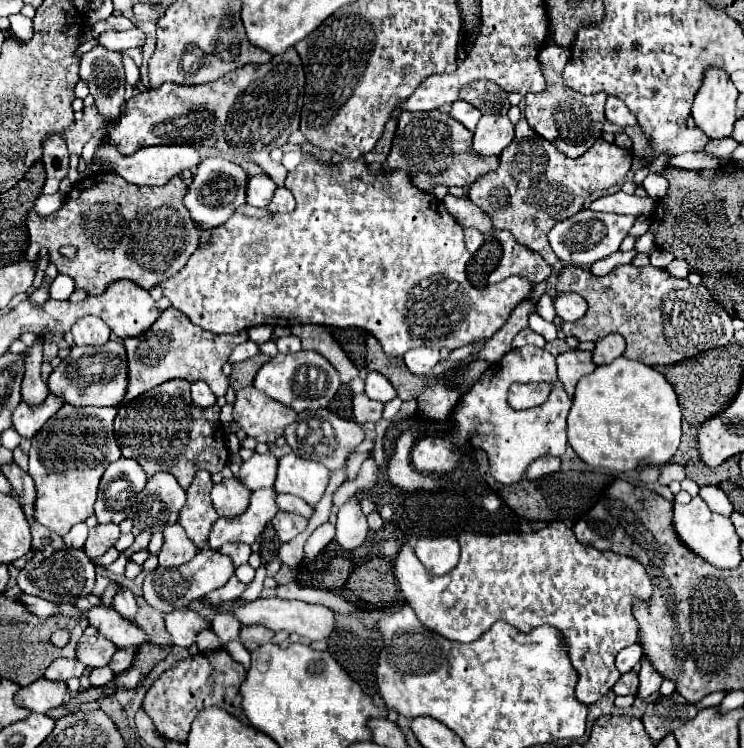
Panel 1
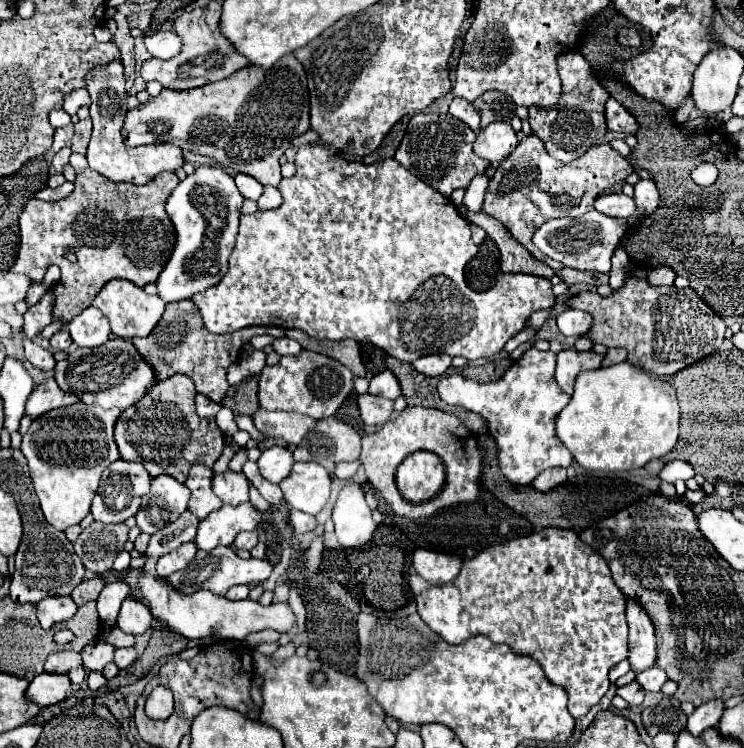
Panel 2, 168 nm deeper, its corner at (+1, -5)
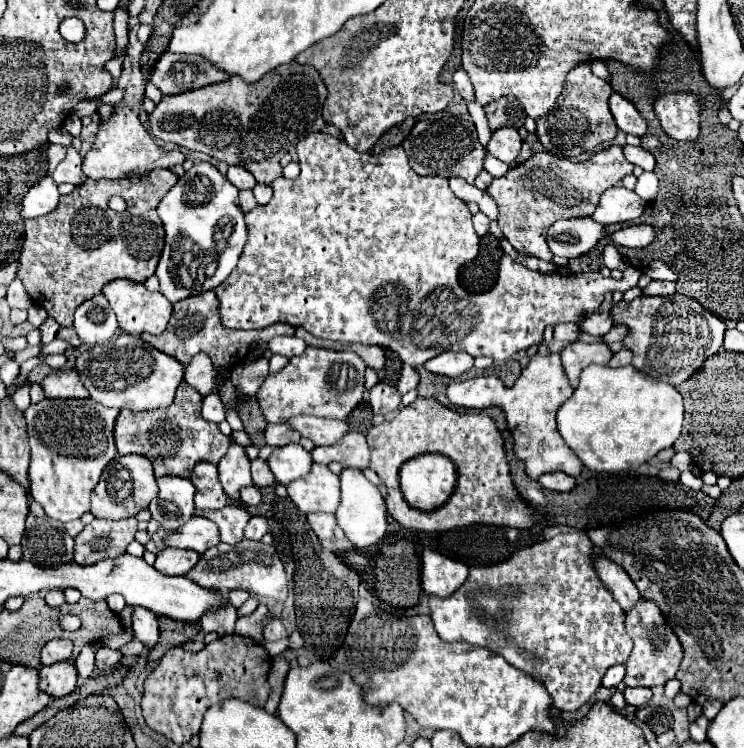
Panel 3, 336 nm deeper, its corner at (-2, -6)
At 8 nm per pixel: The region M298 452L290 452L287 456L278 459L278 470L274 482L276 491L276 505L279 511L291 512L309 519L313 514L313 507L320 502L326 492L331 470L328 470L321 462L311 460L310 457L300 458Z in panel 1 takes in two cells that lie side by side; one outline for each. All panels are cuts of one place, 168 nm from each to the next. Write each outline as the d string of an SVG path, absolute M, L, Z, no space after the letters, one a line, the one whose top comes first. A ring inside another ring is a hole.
M290 452L278 459L278 470L274 482L276 493L299 496L311 507L315 507L326 492L331 470L310 457L300 458L298 452Z
M276 493L276 505L279 511L291 512L309 519L313 514L313 507L302 500L299 496L285 493Z

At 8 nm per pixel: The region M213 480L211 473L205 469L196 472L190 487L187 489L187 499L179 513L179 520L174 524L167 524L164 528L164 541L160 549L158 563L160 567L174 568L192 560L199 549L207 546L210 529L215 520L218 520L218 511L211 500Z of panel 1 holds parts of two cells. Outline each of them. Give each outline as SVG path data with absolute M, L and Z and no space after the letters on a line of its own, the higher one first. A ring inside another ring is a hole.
M205 469L196 472L187 489L186 503L182 506L177 521L190 540L198 545L198 549L207 546L212 524L219 517L211 500L211 488L213 488L211 473Z
M167 524L163 531L164 541L160 549L158 563L160 567L174 568L192 560L198 553L198 545L194 544L186 531L179 524Z

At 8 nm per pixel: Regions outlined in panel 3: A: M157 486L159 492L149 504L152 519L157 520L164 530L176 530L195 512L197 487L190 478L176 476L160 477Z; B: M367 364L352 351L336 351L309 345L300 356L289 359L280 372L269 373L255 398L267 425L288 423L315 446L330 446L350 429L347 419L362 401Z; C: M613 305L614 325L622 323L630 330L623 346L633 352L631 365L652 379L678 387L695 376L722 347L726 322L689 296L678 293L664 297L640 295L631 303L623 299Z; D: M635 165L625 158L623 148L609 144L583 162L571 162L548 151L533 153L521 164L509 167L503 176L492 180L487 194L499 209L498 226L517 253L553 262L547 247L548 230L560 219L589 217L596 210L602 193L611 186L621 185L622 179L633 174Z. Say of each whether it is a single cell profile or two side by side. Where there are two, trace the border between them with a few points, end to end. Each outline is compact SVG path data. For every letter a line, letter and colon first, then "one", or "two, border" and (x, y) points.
A: one
B: two, border (346, 421), (332, 417), (301, 414), (292, 417), (287, 422)
C: one
D: one

